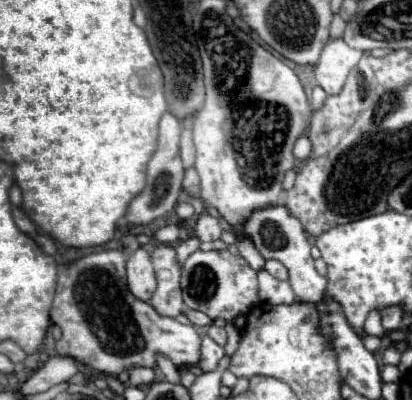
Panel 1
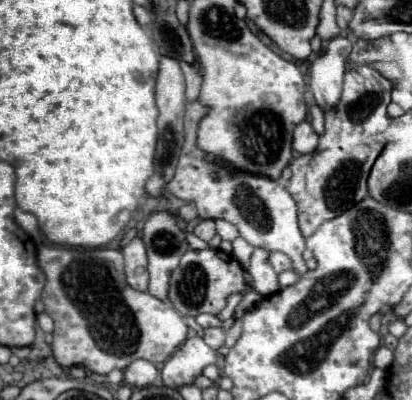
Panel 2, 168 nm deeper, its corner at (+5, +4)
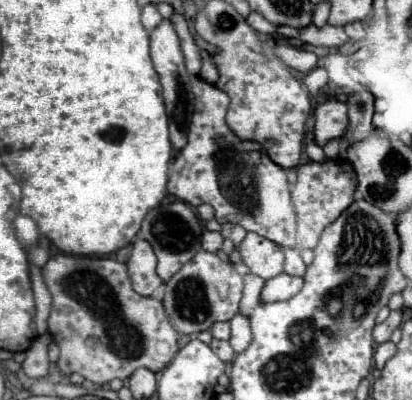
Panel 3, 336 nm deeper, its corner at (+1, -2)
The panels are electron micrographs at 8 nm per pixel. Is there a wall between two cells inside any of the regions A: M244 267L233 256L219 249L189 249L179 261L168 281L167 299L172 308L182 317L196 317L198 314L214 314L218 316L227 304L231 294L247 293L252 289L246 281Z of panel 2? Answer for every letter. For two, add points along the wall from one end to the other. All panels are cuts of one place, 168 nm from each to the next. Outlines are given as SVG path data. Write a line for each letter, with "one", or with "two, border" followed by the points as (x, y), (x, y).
A: one

